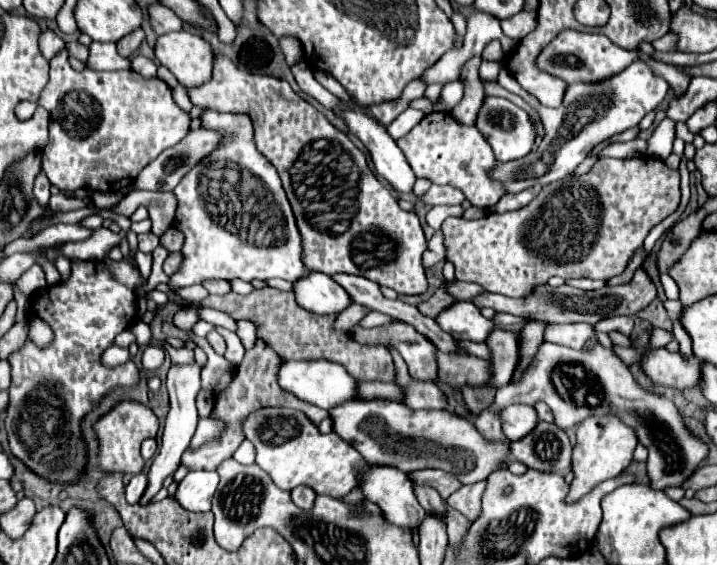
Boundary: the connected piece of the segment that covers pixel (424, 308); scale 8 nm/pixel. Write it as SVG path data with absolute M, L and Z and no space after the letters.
M442 286L426 302L420 302L416 308L420 310L420 314L424 314L428 318L434 318L434 314L438 314L438 310L442 310L442 306L450 306L450 302L454 302L454 300L452 300L452 296L446 294L446 290Z

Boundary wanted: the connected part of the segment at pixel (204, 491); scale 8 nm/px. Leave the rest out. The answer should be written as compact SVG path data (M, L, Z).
M190 472L180 484L178 490L174 494L174 498L178 500L178 504L184 510L190 512L208 512L210 510L210 502L212 496L216 492L218 486L218 474L216 472Z

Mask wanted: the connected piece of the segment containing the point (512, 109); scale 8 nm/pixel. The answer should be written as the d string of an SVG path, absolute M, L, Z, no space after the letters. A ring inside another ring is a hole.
M486 96L484 104L476 116L476 124L474 124L480 134L486 138L486 142L490 144L494 156L498 162L510 162L510 160L518 160L524 158L532 146L534 146L534 138L536 138L536 130L530 124L528 112L518 108L516 104L512 104L506 98L496 98L496 96Z

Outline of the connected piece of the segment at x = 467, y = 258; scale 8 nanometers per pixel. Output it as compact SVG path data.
M600 158L584 176L568 176L542 188L542 192L520 210L488 214L480 220L448 218L442 224L446 260L456 268L456 280L476 282L484 290L510 298L526 298L552 276L610 280L624 272L634 250L642 248L648 232L670 216L680 204L680 174L658 158Z

